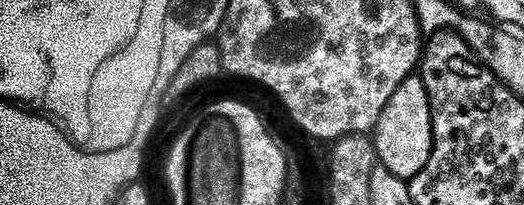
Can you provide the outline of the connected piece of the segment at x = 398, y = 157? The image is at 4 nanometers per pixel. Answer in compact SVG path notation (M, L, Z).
M412 77L400 85L397 93L389 101L385 113L379 118L373 142L379 153L382 170L387 170L399 179L418 179L430 168L435 153L435 126L431 98L423 78Z

